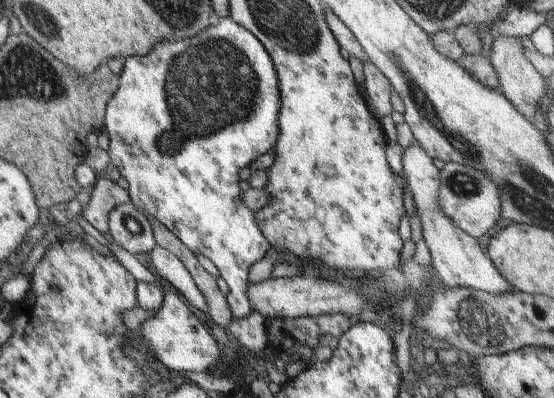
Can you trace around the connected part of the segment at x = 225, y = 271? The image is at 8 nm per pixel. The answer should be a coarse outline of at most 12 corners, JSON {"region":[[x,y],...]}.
{"region":[[231,16],[125,62],[110,162],[250,316],[238,170],[280,86]]}

